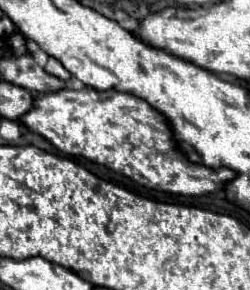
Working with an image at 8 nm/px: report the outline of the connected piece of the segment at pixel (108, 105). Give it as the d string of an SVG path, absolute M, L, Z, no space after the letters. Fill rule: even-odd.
M64 87L60 91L34 97L32 109L18 121L50 141L58 151L70 157L84 157L100 163L154 191L174 195L206 195L220 191L224 183L234 177L234 171L226 167L212 171L204 165L192 165L174 149L172 133L164 115L130 93L96 91L92 87L76 91Z

